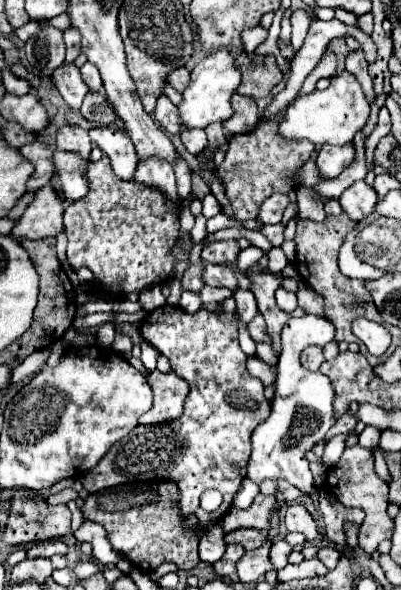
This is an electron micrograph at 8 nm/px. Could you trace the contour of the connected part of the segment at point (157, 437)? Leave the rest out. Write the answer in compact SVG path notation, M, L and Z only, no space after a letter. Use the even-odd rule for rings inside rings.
M164 305L146 315L140 335L166 355L172 369L190 383L184 413L170 425L134 427L80 481L88 493L94 493L124 483L174 477L180 487L182 513L198 515L200 527L204 527L208 521L220 519L230 511L232 499L246 477L252 431L270 415L270 403L264 397L262 381L246 371L244 351L238 343L238 325L232 313L200 309L190 315L180 307ZM206 489L218 489L224 495L222 505L212 513L200 507L200 495Z

